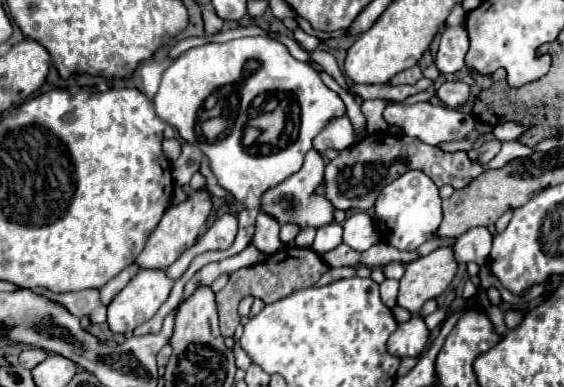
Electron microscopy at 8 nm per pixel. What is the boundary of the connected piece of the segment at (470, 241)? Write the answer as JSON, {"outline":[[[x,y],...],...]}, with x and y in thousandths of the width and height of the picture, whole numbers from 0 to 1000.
{"outline":[[[833,589],[819,610],[812,610],[809,625],[801,630],[805,672],[812,682],[844,677],[848,687],[855,687],[865,677],[869,641],[872,641],[872,605],[865,599],[865,589]]]}

